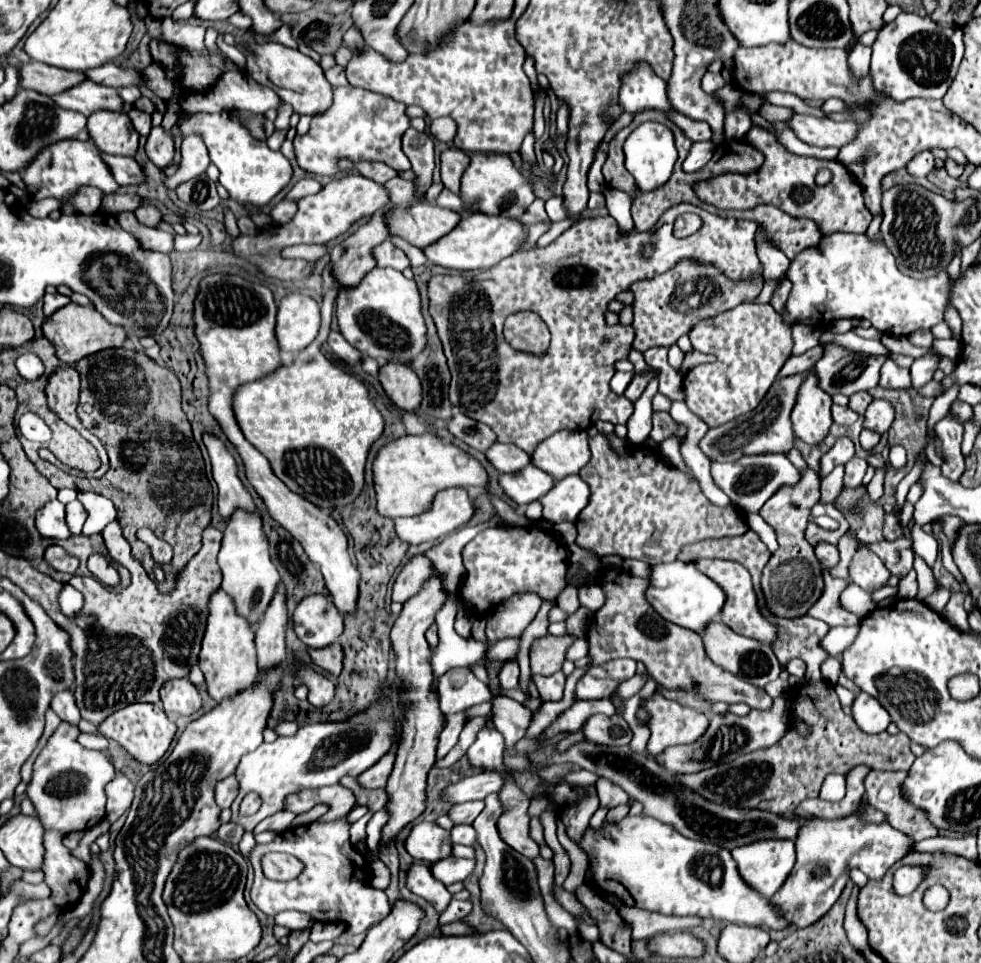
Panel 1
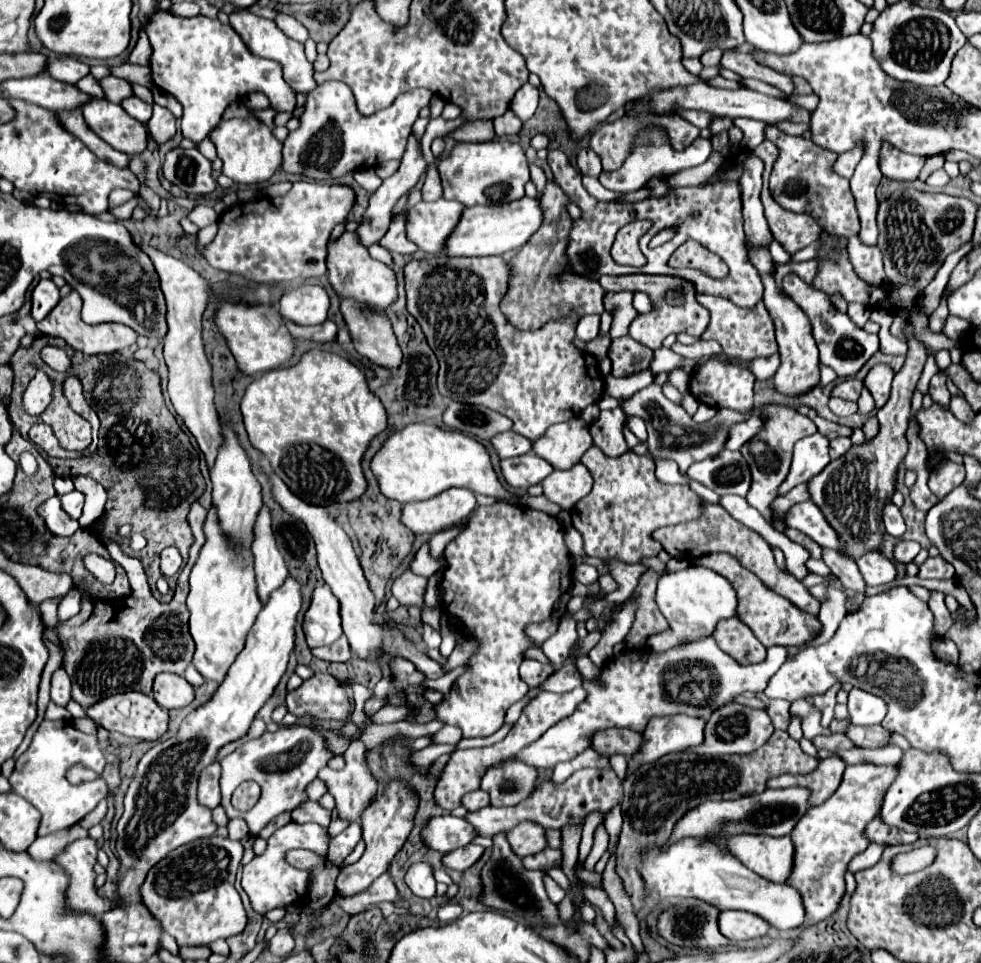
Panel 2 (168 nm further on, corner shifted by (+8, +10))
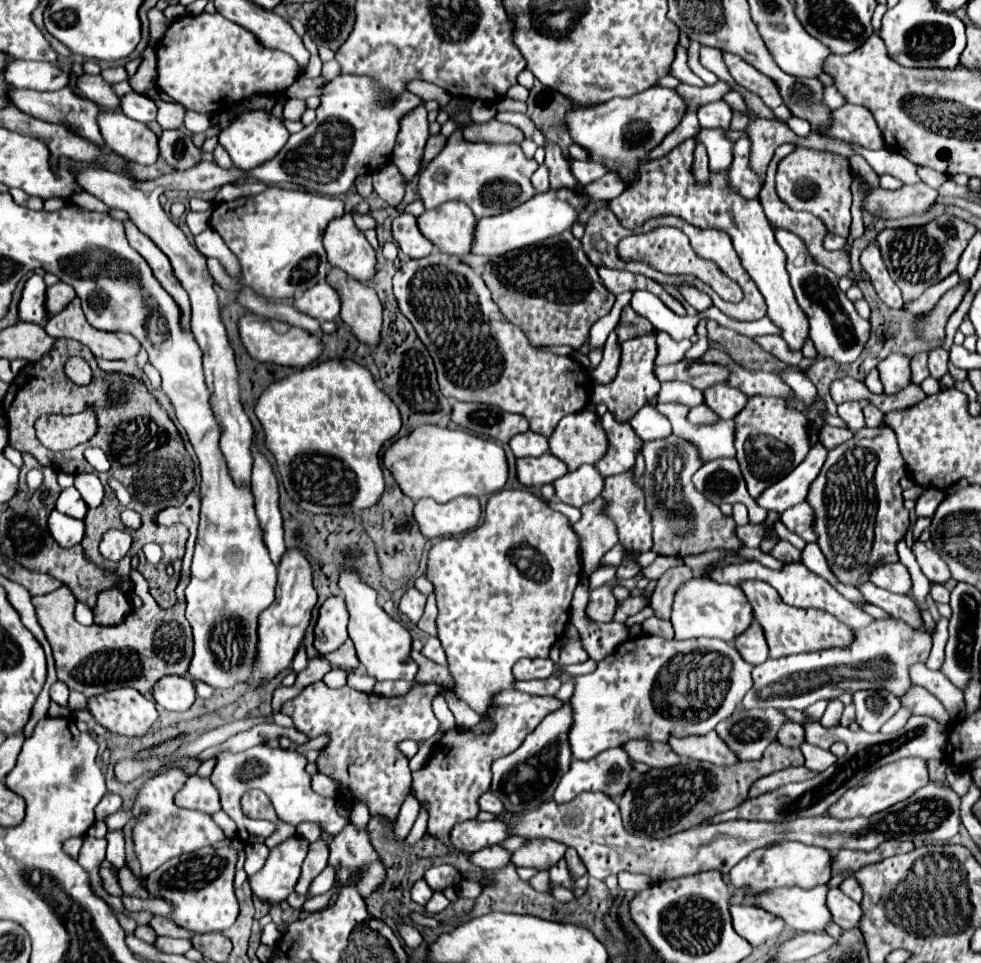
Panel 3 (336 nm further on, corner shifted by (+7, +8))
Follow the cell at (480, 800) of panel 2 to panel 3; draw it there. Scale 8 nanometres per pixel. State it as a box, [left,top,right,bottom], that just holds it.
[479,791,505,815]

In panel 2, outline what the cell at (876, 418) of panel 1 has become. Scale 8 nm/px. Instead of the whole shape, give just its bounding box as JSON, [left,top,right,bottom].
[864,365,894,409]

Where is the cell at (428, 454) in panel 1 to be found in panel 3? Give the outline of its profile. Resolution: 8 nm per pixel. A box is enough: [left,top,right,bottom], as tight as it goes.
[385,425,509,503]

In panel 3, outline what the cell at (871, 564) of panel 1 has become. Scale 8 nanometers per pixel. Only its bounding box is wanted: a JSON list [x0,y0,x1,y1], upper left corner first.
[871,563,911,595]

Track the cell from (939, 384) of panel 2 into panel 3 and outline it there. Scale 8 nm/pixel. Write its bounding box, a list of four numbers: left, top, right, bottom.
[929,347,949,379]

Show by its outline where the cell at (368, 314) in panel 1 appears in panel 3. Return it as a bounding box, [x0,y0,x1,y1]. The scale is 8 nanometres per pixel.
[323,215,375,283]

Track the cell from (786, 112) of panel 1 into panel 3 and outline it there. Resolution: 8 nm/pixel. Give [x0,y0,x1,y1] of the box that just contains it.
[669,43,703,87]

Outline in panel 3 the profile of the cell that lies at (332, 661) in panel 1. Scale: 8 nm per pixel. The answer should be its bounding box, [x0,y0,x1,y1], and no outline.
[325,639,359,669]

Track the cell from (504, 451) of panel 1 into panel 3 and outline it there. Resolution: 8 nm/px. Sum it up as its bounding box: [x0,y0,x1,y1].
[509,431,549,457]

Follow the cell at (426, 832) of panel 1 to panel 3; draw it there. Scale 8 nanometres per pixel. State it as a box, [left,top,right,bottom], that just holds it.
[451,819,509,853]

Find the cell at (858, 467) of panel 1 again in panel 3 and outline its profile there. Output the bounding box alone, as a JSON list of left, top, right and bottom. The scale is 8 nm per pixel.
[819,425,853,449]

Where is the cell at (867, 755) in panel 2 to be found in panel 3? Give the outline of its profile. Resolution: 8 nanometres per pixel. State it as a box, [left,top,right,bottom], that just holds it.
[801,743,837,773]

